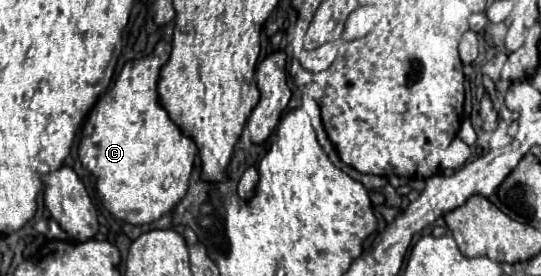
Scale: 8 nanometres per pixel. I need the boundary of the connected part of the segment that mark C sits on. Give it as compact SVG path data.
M159 54L127 62L119 72L113 88L91 110L89 120L83 126L85 136L77 150L81 164L97 180L97 196L103 202L103 206L113 216L129 224L149 224L159 216L167 214L169 210L173 210L185 196L191 172L195 168L195 158L197 158L195 142L189 136L185 136L177 124L171 122L157 94L159 72L163 64L165 58Z

